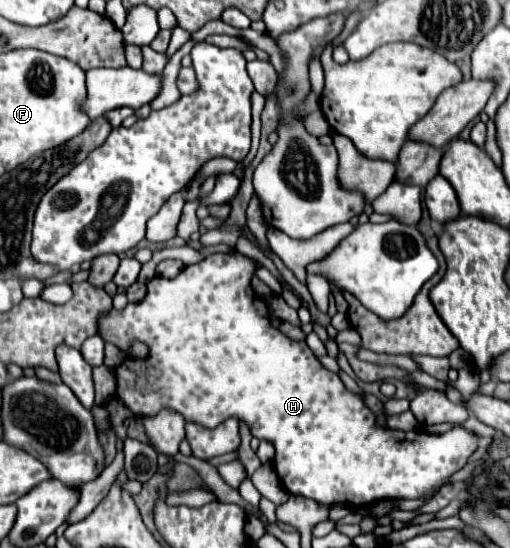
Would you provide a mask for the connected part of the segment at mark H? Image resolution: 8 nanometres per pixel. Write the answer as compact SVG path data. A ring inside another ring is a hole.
M235 248L229 254L211 254L205 260L185 266L181 270L181 274L177 274L175 278L167 280L167 278L151 278L147 282L147 294L143 296L141 302L137 304L127 304L123 310L115 310L111 308L109 312L101 314L97 320L97 334L109 342L115 344L119 350L125 352L125 360L115 368L115 378L117 378L117 400L121 400L135 416L143 416L149 418L153 414L159 414L161 410L173 410L177 414L183 414L185 422L195 422L201 424L205 428L215 428L217 424L225 422L227 418L239 418L241 422L245 422L251 430L251 434L259 440L267 440L275 446L275 472L279 476L279 480L283 482L283 486L295 494L295 496L305 496L311 498L319 504L351 504L351 506L365 506L371 504L375 500L403 500L403 498L419 498L427 492L433 492L435 488L439 488L451 474L455 474L457 470L461 470L467 462L467 458L477 450L479 446L479 436L467 428L453 428L447 430L443 434L429 434L425 430L409 430L409 432L401 432L401 430L391 430L391 428L379 428L375 424L375 414L363 404L363 396L357 396L353 392L349 392L341 378L333 372L329 372L327 368L323 368L323 364L313 356L313 352L309 350L309 346L305 344L305 340L297 342L287 338L285 334L281 334L277 328L271 326L271 312L267 306L267 300L257 296L251 288L251 278L257 270L255 260L239 254ZM139 340L149 348L147 358L135 358L131 354L131 344Z

